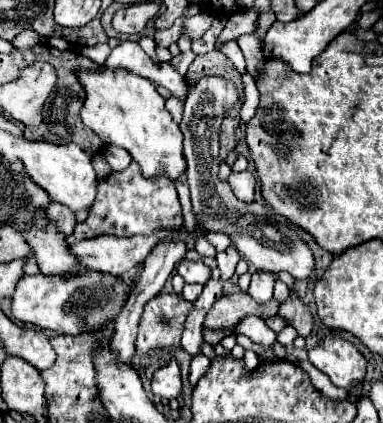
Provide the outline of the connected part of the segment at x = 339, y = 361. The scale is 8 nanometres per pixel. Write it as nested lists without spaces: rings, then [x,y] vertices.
[[[325,336],[315,348],[311,348],[309,362],[329,376],[335,386],[345,390],[349,390],[351,384],[363,382],[367,368],[367,360],[357,346],[339,336]]]

